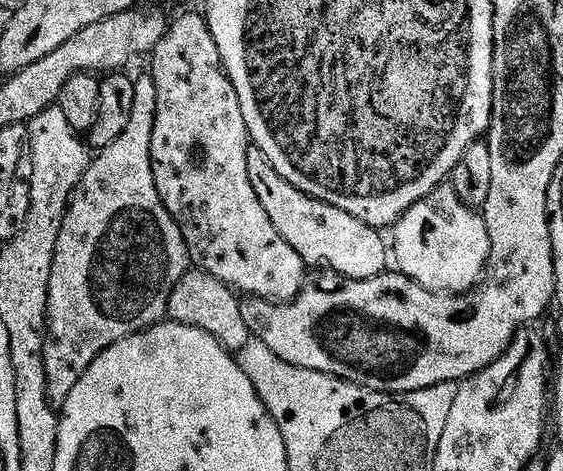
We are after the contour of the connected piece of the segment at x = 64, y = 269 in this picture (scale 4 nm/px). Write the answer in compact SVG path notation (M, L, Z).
M142 72L134 78L136 93L132 96L132 116L128 119L128 125L120 136L112 144L108 144L91 161L86 174L82 178L82 183L74 189L74 196L70 199L70 206L64 216L64 224L60 228L60 240L56 240L56 252L52 260L52 276L48 280L48 304L46 305L46 343L44 344L44 372L46 373L46 391L48 401L55 408L61 408L68 400L68 395L72 393L72 388L76 388L76 380L88 372L88 364L100 356L112 344L132 336L136 332L146 330L150 326L163 321L167 317L166 309L168 300L172 296L172 288L186 275L187 270L191 269L192 263L190 253L186 247L184 236L172 220L168 208L160 200L160 192L156 192L156 180L152 176L152 128L156 128L156 84L152 80L149 72Z

